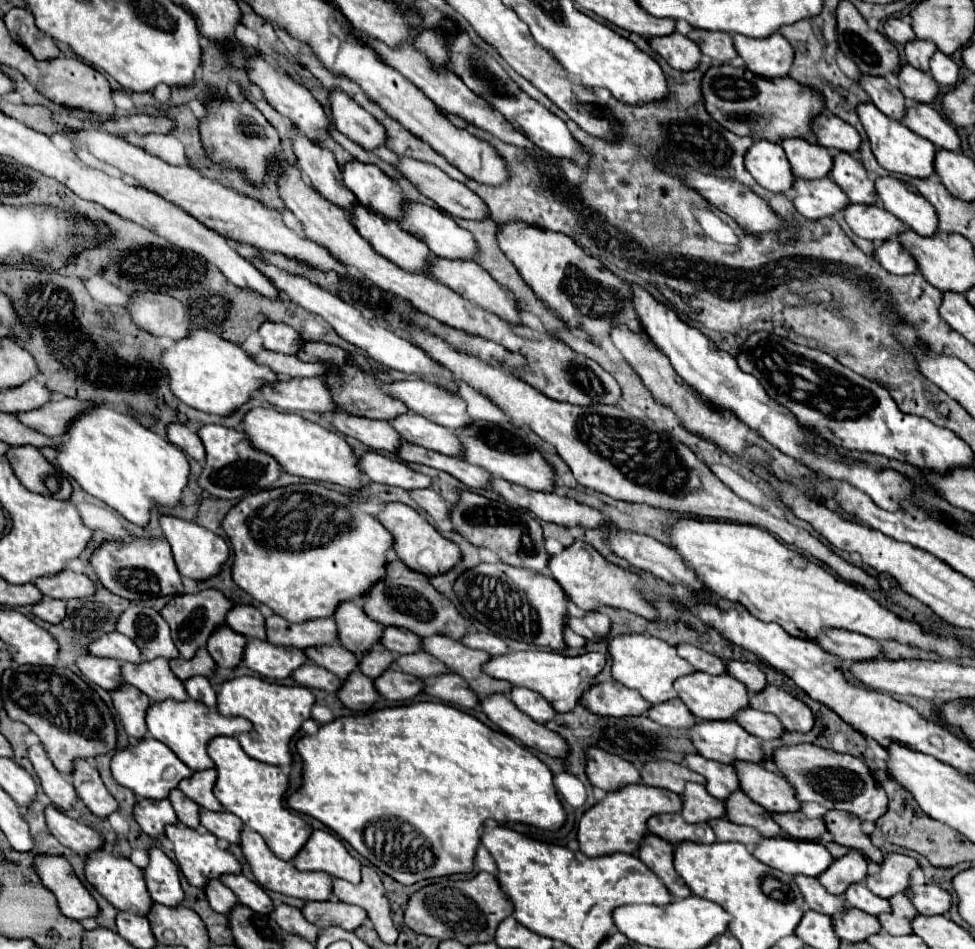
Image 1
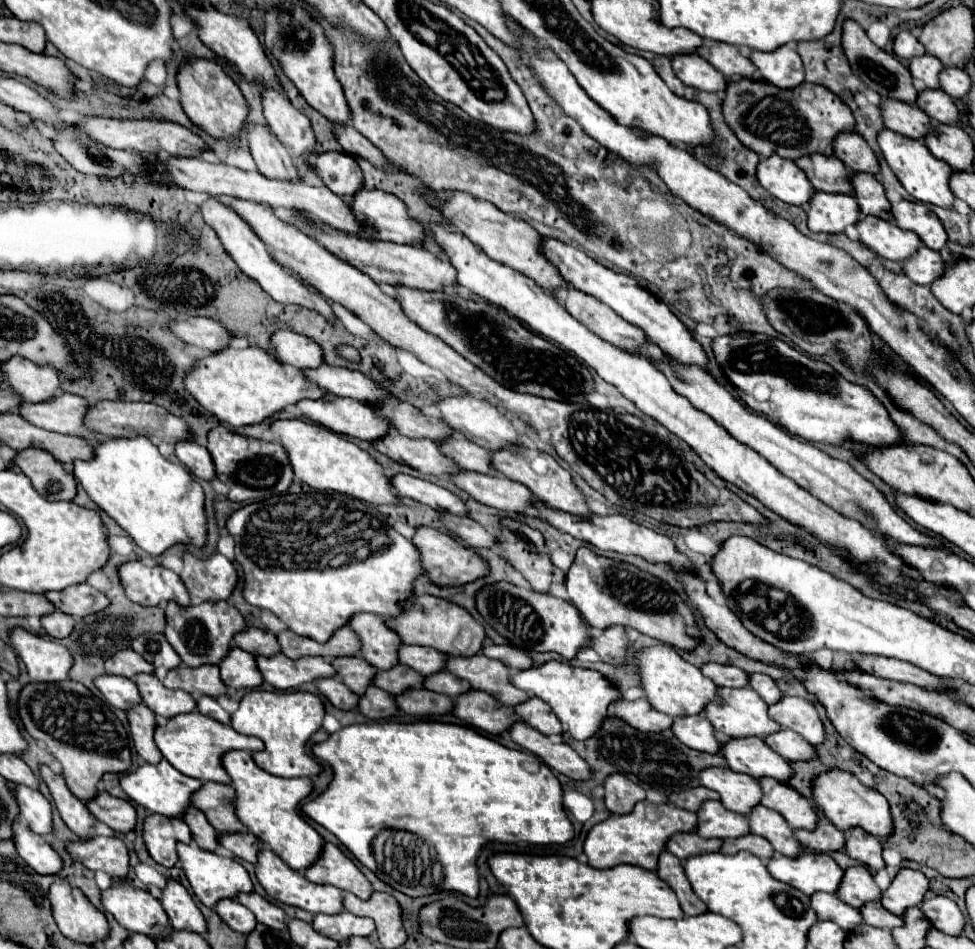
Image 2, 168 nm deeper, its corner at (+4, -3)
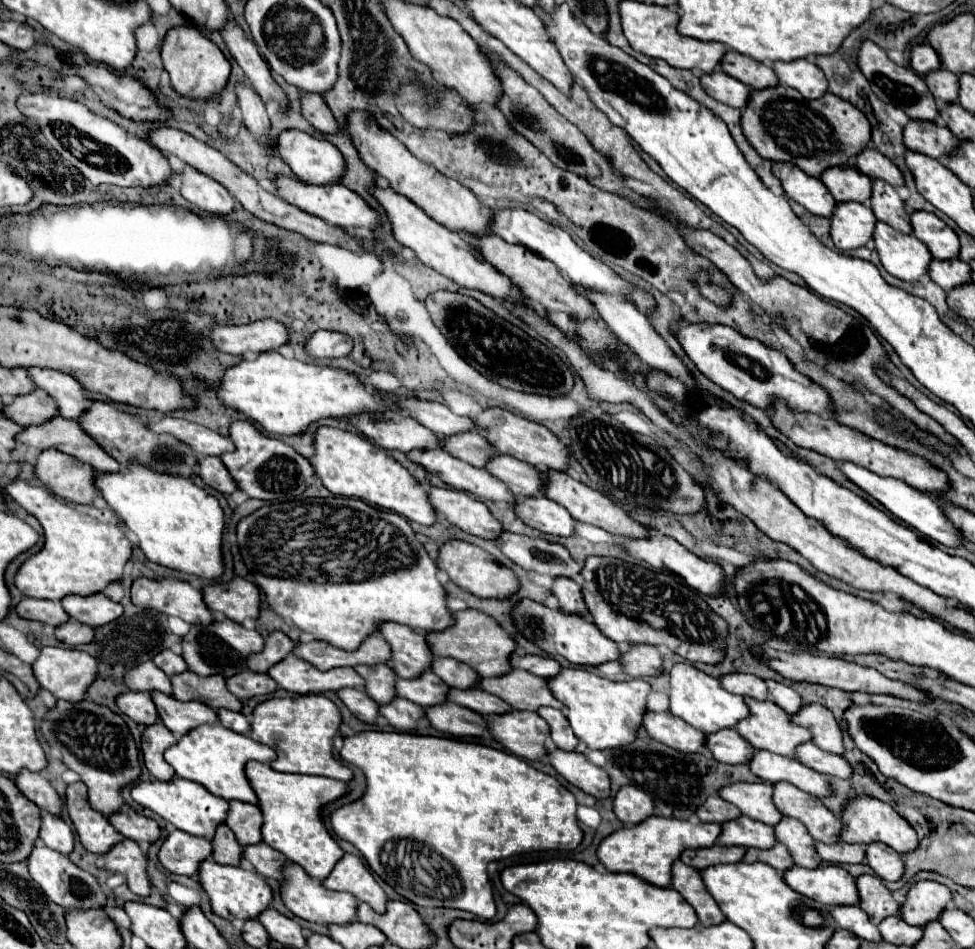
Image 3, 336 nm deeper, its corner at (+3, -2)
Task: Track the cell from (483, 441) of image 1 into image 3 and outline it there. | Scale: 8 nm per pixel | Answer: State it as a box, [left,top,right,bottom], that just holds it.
[545,471,651,539]

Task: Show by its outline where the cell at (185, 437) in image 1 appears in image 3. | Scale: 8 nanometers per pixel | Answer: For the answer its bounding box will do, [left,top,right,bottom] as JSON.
[199,457,239,495]

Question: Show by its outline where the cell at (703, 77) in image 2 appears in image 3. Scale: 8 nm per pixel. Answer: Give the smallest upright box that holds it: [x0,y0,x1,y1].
[701,71,751,107]

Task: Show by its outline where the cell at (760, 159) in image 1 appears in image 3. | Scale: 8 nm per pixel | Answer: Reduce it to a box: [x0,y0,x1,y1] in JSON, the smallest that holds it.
[773,163,837,217]

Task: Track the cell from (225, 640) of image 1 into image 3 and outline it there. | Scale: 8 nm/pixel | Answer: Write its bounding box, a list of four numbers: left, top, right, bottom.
[227,671,277,699]

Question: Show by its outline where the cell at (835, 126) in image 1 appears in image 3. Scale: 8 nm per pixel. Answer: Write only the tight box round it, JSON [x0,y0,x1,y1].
[855,147,905,187]

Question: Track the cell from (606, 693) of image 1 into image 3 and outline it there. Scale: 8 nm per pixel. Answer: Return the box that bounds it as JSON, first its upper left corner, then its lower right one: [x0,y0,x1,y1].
[643,711,705,753]

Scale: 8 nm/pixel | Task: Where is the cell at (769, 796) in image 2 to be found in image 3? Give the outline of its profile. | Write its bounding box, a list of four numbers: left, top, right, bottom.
[773,783,843,843]

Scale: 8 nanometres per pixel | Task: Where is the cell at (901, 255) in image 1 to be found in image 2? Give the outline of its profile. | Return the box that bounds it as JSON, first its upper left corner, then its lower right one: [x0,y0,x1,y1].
[902,246,944,284]

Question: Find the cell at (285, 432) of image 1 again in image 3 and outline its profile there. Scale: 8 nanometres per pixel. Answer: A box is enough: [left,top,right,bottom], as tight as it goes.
[309,427,437,525]

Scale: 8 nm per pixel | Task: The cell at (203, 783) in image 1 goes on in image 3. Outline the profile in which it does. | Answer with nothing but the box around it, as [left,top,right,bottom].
[227,801,263,847]

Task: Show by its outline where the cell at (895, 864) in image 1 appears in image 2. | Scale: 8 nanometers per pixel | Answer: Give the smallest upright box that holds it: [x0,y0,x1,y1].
[880,868,928,916]

